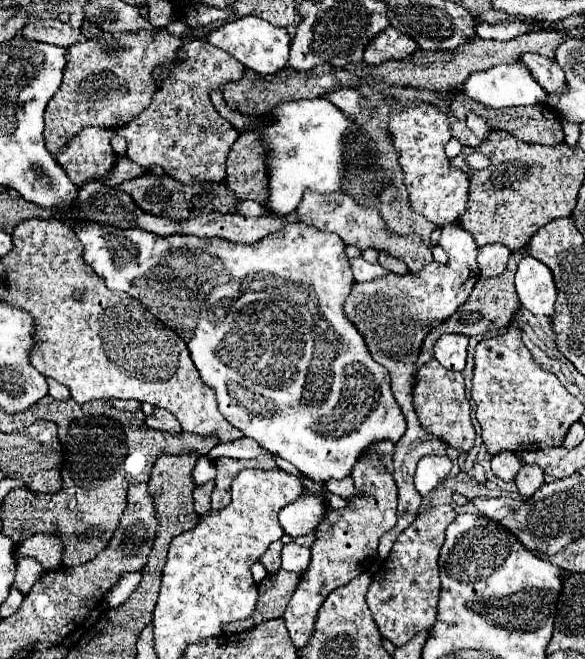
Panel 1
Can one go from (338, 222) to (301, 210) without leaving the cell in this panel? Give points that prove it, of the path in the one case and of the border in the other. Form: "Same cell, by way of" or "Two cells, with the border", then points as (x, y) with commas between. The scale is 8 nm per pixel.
Same cell, by way of (319, 213)

